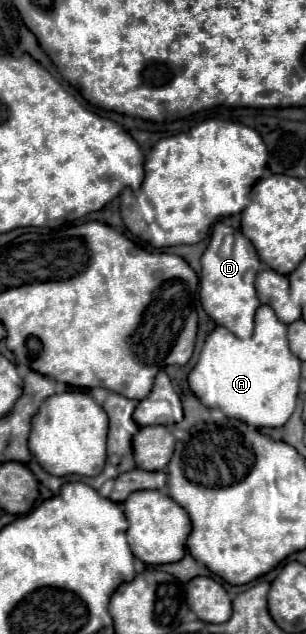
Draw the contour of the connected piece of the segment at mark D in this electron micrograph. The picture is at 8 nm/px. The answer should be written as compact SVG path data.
M217 222L213 226L211 242L203 252L201 266L203 272L199 296L205 312L213 318L215 324L227 326L237 338L251 338L253 316L259 306L259 298L255 294L255 278L261 270L259 256L255 254L251 242L247 242L239 230Z

